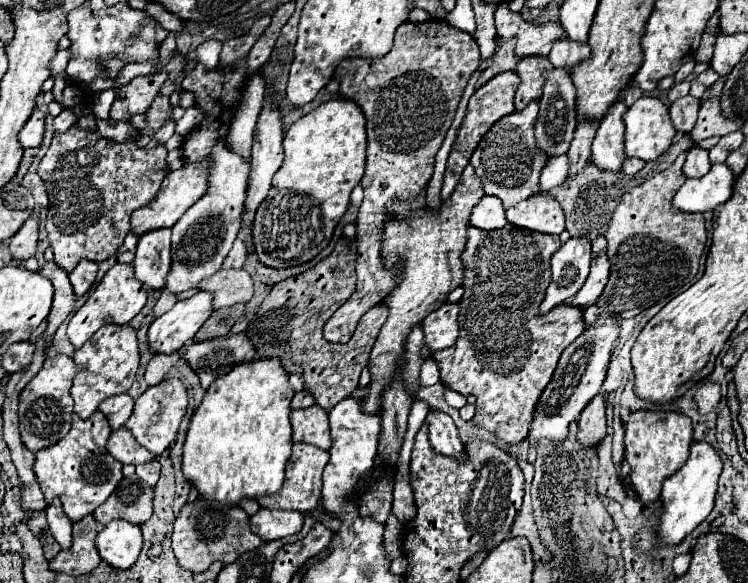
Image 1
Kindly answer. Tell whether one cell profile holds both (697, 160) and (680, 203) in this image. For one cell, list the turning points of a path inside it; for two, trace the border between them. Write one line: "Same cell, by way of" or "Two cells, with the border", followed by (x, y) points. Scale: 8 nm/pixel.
Two cells, with the border (688, 178), (704, 177), (711, 170), (712, 164)

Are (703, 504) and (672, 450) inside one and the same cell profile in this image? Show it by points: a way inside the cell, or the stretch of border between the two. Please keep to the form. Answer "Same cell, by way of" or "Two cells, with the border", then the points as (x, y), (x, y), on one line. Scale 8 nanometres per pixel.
Two cells, with the border (660, 499), (663, 483), (671, 475), (677, 473), (687, 462), (691, 443), (694, 440)

